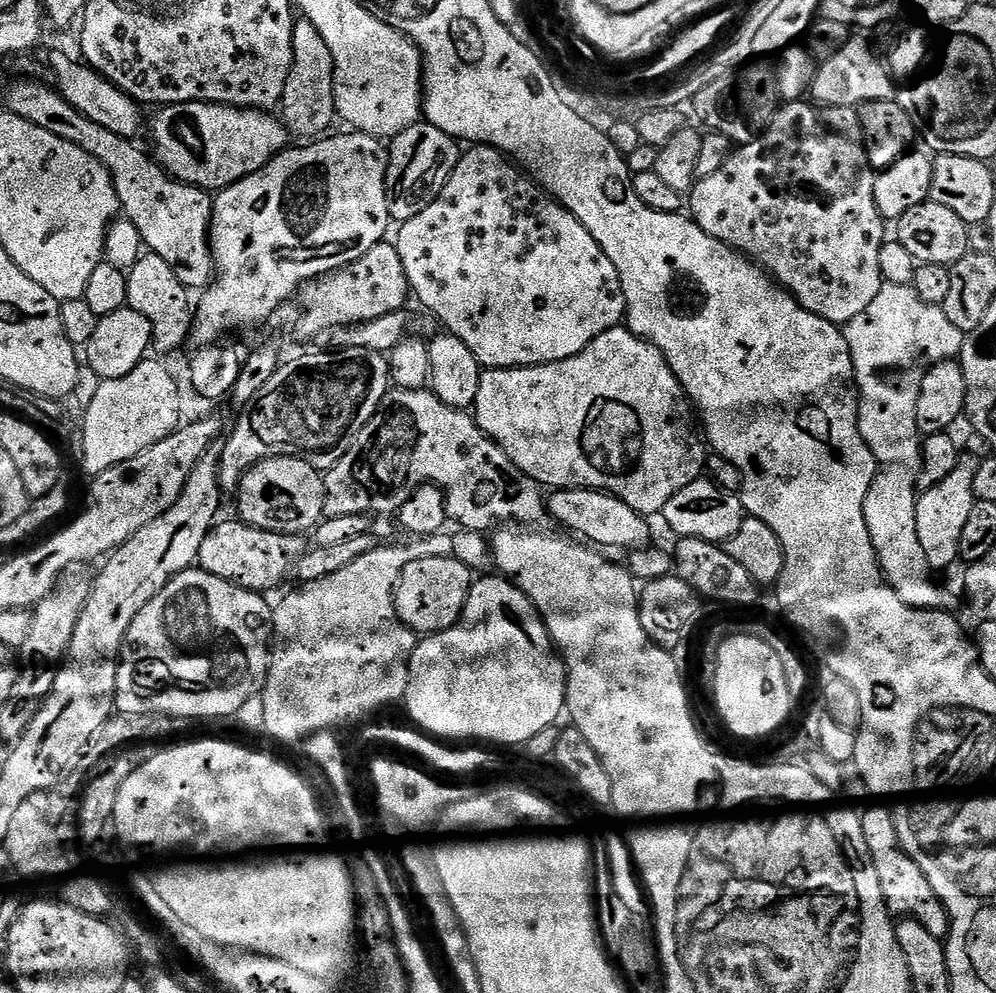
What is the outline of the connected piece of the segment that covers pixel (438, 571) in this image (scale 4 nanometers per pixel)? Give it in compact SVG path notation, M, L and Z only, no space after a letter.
M423 556L402 570L400 581L396 583L396 613L400 615L400 621L417 634L445 632L460 621L473 583L473 569L455 556Z

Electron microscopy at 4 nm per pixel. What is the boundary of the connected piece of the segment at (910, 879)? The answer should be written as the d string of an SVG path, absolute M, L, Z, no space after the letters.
M887 807L872 808L860 816L862 834L866 834L866 846L870 850L870 858L874 862L874 870L878 870L878 882L882 882L882 894L889 913L896 918L911 918L920 924L934 938L943 941L950 927L948 912L944 904L930 890L930 882L926 882L926 874L905 854L896 839L896 827L892 821L892 813Z

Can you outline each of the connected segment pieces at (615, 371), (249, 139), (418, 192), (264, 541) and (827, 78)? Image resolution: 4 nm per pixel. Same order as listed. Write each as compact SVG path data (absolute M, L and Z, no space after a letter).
M624 326L606 330L598 338L594 338L594 342L590 342L590 346L586 346L578 354L574 354L574 358L566 358L562 362L535 364L529 368L490 368L481 371L474 415L476 425L508 455L510 462L514 462L514 466L518 466L518 470L522 470L528 475L529 481L548 490L593 488L599 492L609 492L622 502L626 502L626 506L630 506L635 512L641 512L646 518L652 518L655 512L656 515L663 513L666 502L670 502L670 498L674 498L674 494L678 494L678 490L682 490L690 482L701 479L706 472L706 444L698 431L698 424L694 419L694 409L683 386L678 382L674 370L670 370L664 353L659 352L649 340L635 336Z
M192 100L188 104L165 104L157 112L150 120L154 159L173 180L195 188L226 189L262 170L290 144L283 119L268 110Z
M427 122L410 126L395 136L391 144L387 149L388 173L384 179L386 202L389 217L393 221L403 222L422 214L422 210L426 210L426 206L438 198L460 161L462 148L451 136L438 130L438 126Z
M239 518L221 519L213 524L202 542L198 566L203 572L214 574L239 588L268 594L295 569L296 561L306 550L305 537L287 532L271 532L244 523Z
M849 38L838 54L817 67L810 96L815 103L826 108L856 108L866 102L893 99L894 81L885 61L872 53L866 41Z

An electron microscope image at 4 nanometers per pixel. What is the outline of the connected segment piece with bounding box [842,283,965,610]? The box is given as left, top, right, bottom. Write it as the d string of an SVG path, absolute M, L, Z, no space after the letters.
M885 284L878 290L878 295L874 297L874 302L870 302L870 306L866 306L866 310L862 310L862 314L858 314L858 318L854 318L850 323L843 325L842 328L846 342L850 346L850 354L854 362L854 374L856 375L856 391L860 394L860 405L858 406L858 426L862 438L866 442L866 446L870 446L870 450L874 454L877 462L876 477L870 486L870 490L866 494L866 502L864 503L864 517L866 518L866 530L870 530L870 542L874 546L874 554L876 561L880 563L880 574L884 578L884 583L888 584L894 590L894 594L898 594L898 598L902 602L906 602L906 606L911 608L930 608L933 610L952 610L955 609L956 600L944 588L939 588L932 581L934 576L933 569L929 568L926 562L926 553L922 550L922 542L918 539L918 514L916 513L916 502L918 499L918 489L916 479L920 473L920 449L922 447L922 433L918 422L916 421L916 411L918 410L918 390L922 390L922 378L927 374L928 369L933 368L938 362L943 360L956 360L960 351L964 349L965 333L958 330L958 326L954 326L954 322L950 322L950 318L946 318L943 307L939 304L927 304L922 302L922 298L918 298L918 294L912 289L911 284Z

